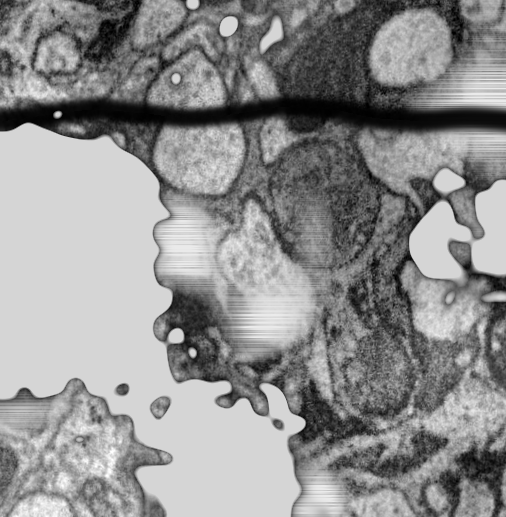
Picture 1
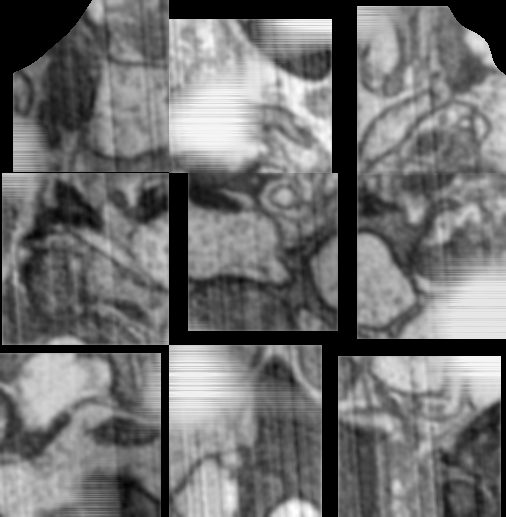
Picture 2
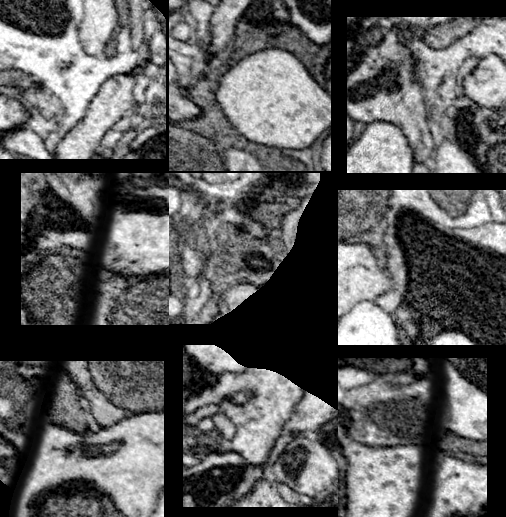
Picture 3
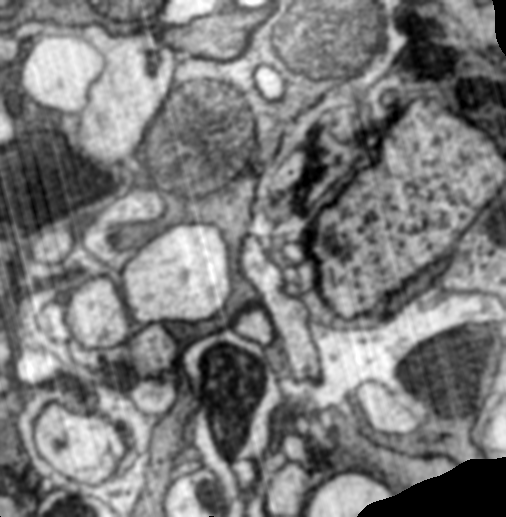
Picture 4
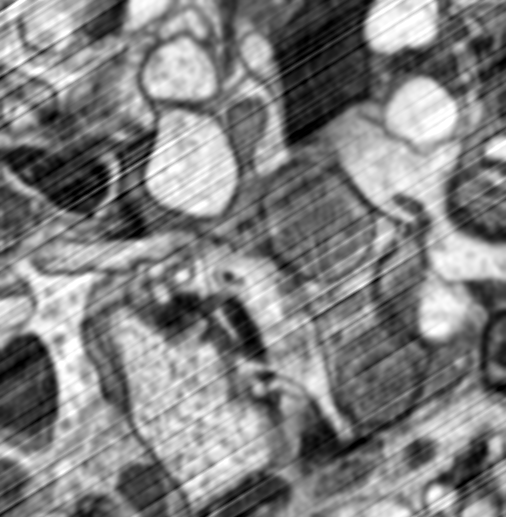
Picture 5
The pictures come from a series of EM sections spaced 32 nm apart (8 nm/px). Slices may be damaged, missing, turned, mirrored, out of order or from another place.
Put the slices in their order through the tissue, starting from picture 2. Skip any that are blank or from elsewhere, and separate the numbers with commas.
2, 1, 3, 5, 4

